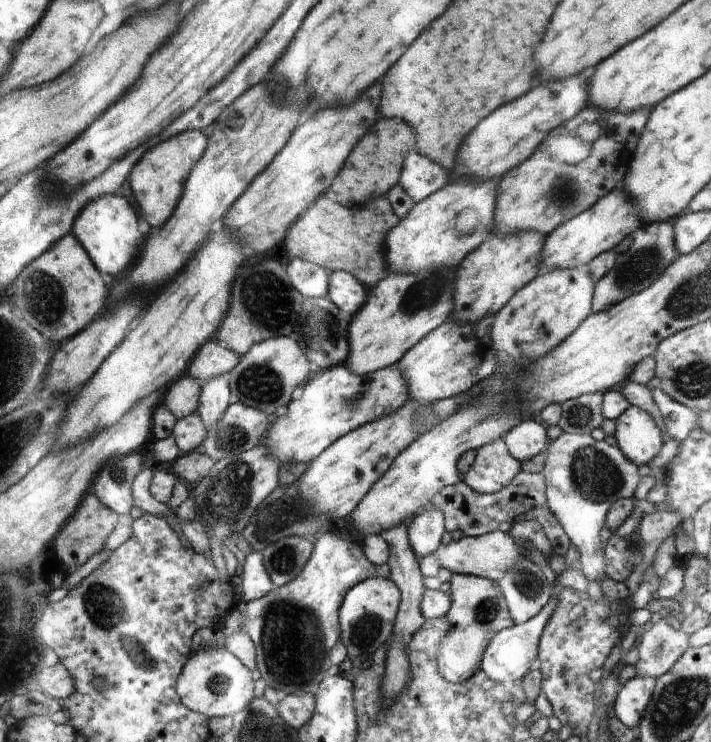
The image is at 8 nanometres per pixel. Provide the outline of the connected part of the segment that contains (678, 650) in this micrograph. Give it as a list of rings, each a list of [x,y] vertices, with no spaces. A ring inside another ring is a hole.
[[[660,619],[646,631],[631,656],[636,676],[654,679],[666,674],[690,648],[689,635]]]

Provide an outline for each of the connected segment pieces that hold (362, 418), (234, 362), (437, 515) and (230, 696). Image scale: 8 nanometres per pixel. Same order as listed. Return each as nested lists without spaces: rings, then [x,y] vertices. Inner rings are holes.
[[[340,364],[302,386],[297,399],[288,403],[286,414],[274,419],[266,445],[281,464],[293,461],[308,464],[336,439],[400,410],[409,398],[407,380],[397,364],[364,376],[356,376],[345,364]]]
[[[206,344],[204,352],[196,358],[196,362],[190,368],[190,374],[194,374],[200,380],[214,380],[216,376],[222,376],[226,372],[232,372],[240,364],[240,356],[220,344]]]
[[[426,508],[424,512],[419,512],[410,522],[408,532],[412,548],[419,558],[428,556],[440,548],[442,544],[442,534],[445,531],[444,518],[442,512],[436,508]]]
[[[202,650],[198,656],[189,660],[188,668],[184,670],[184,676],[180,678],[180,696],[188,708],[198,710],[206,716],[234,716],[242,708],[250,704],[254,692],[252,692],[252,672],[240,662],[240,658],[230,650]]]

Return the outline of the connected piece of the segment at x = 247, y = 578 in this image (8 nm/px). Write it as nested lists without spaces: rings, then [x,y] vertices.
[[[252,552],[244,560],[244,572],[242,572],[242,598],[244,600],[258,600],[264,594],[268,594],[275,587],[262,564],[260,552]]]

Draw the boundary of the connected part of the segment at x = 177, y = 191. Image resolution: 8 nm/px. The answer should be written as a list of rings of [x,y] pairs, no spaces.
[[[201,130],[172,136],[148,151],[135,166],[131,174],[131,186],[140,204],[142,216],[152,224],[152,230],[159,230],[176,214],[187,191],[188,179],[204,158],[210,139]]]

